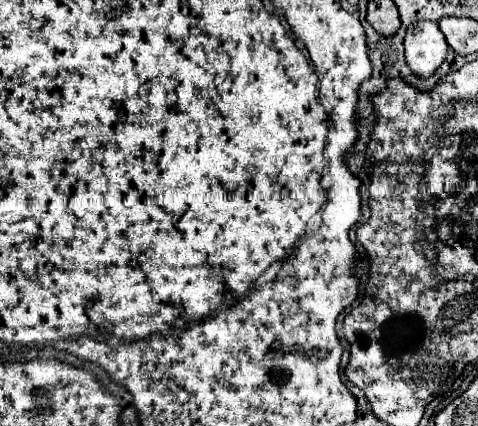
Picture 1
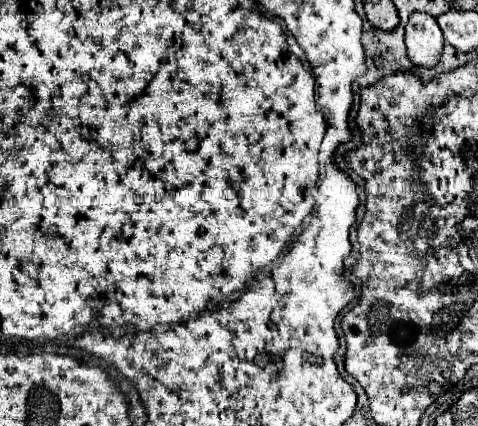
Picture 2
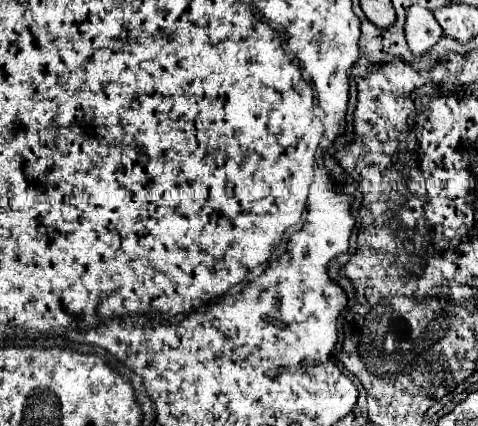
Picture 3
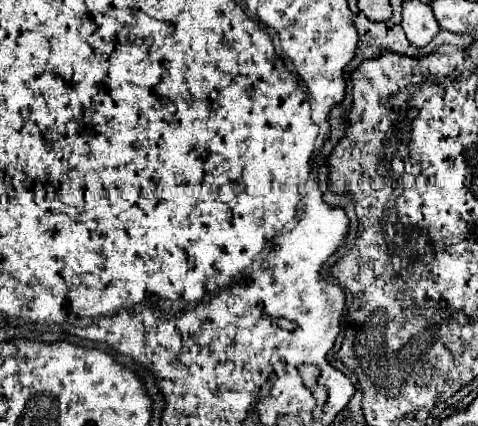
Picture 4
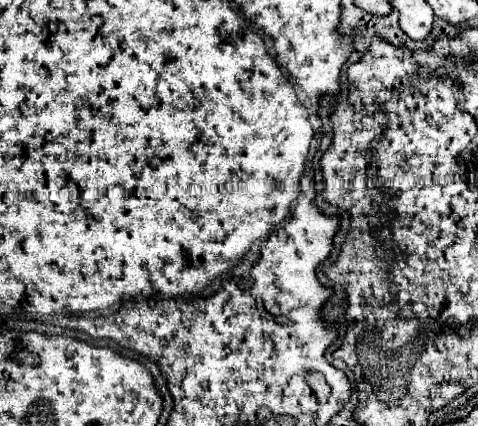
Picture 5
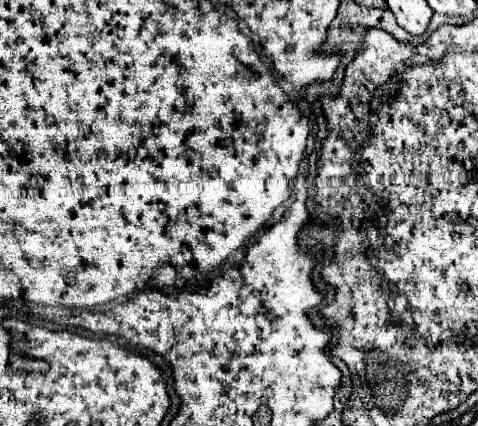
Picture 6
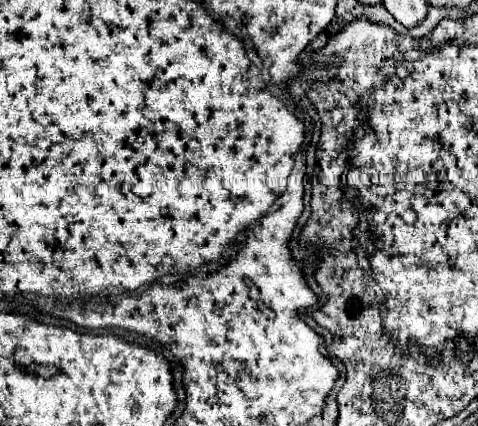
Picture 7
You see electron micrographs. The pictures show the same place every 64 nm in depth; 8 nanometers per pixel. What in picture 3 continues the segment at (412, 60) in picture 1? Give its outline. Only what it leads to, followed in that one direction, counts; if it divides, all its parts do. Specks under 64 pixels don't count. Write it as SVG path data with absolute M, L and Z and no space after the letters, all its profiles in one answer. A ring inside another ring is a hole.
M418 4L408 8L404 30L406 30L408 46L416 56L430 50L442 36L442 28L436 22L434 14L428 12L426 8L420 8Z

